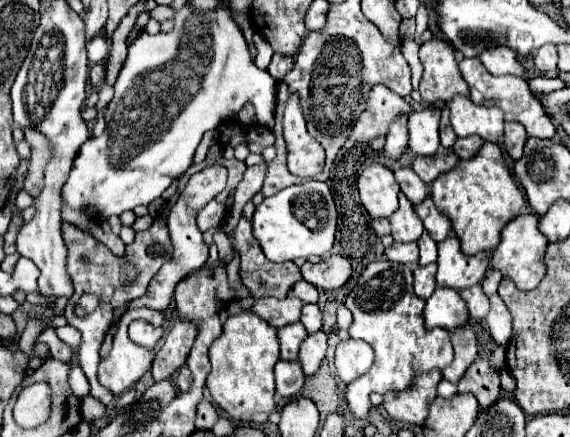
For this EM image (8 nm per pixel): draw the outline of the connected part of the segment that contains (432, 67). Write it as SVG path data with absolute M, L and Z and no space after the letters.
M445 39L425 41L419 49L423 77L419 93L425 103L449 101L455 95L467 95L469 87L457 67L453 47Z

